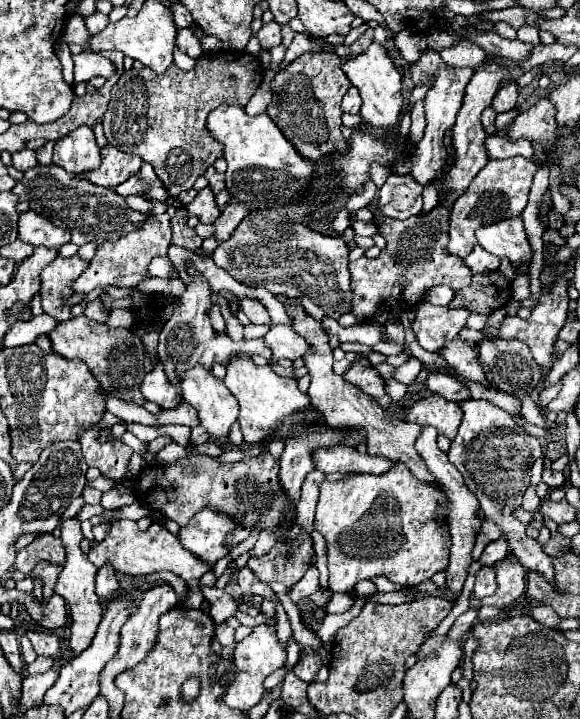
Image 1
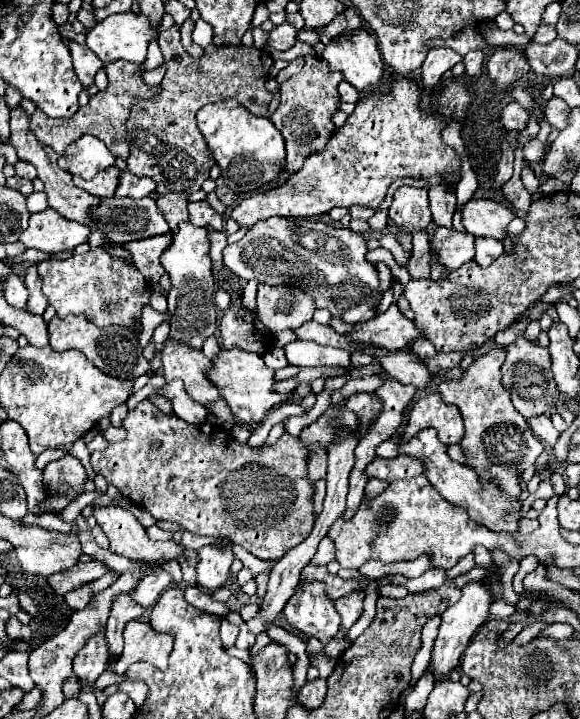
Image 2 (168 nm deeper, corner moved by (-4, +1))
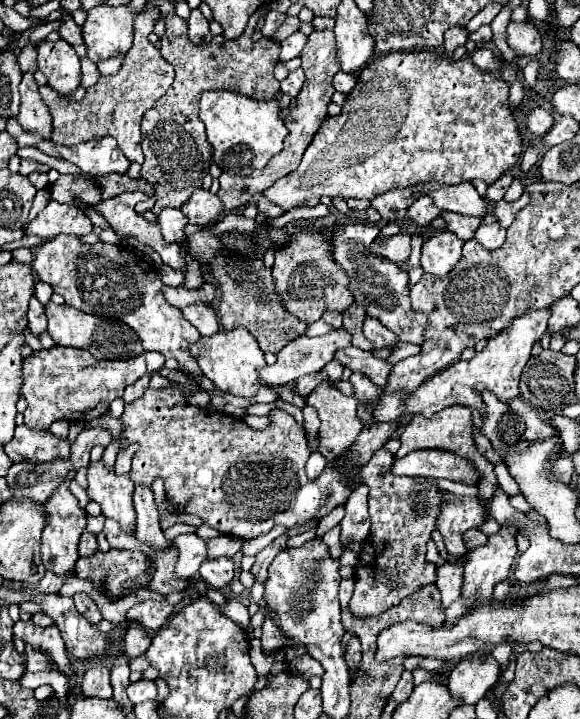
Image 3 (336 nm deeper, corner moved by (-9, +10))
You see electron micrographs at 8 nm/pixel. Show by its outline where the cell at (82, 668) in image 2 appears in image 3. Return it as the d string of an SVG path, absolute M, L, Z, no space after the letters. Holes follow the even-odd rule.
M94 658L86 664L86 672L82 676L82 694L84 696L98 696L98 698L110 698L112 686L110 686L110 670L106 660Z

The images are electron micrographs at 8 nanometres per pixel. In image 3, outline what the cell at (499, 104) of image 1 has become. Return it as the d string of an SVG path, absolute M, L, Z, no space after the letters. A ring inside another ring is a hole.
M532 108L526 114L526 126L536 136L542 136L548 128L552 128L552 124L554 124L552 116L546 110L542 110L542 108Z

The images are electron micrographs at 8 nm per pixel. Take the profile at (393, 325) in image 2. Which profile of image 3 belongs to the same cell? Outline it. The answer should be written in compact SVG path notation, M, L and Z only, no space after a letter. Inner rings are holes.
M338 328L326 336L316 336L316 338L308 338L308 336L298 336L294 340L290 340L280 352L278 352L278 360L272 366L266 366L260 370L260 378L264 380L264 384L268 386L276 386L276 384L288 384L292 380L298 380L304 374L312 374L318 372L324 364L328 364L332 360L332 354L338 348L344 348L352 344L352 334L344 328Z

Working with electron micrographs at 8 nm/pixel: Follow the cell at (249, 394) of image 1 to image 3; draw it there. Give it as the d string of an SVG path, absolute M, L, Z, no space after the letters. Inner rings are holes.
M236 328L232 332L220 330L210 338L202 338L202 342L198 344L186 342L186 348L196 358L202 374L208 380L212 380L222 392L242 396L242 398L254 398L256 392L260 390L262 380L258 376L258 368L264 368L266 360L258 342L252 338L252 334L248 334L248 330L244 328Z

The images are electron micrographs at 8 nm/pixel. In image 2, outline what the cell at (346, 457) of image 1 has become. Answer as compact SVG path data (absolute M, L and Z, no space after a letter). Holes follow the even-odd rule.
M397 455L395 459L377 457L365 471L369 477L383 479L387 483L397 479L411 479L423 475L423 463L411 455Z

